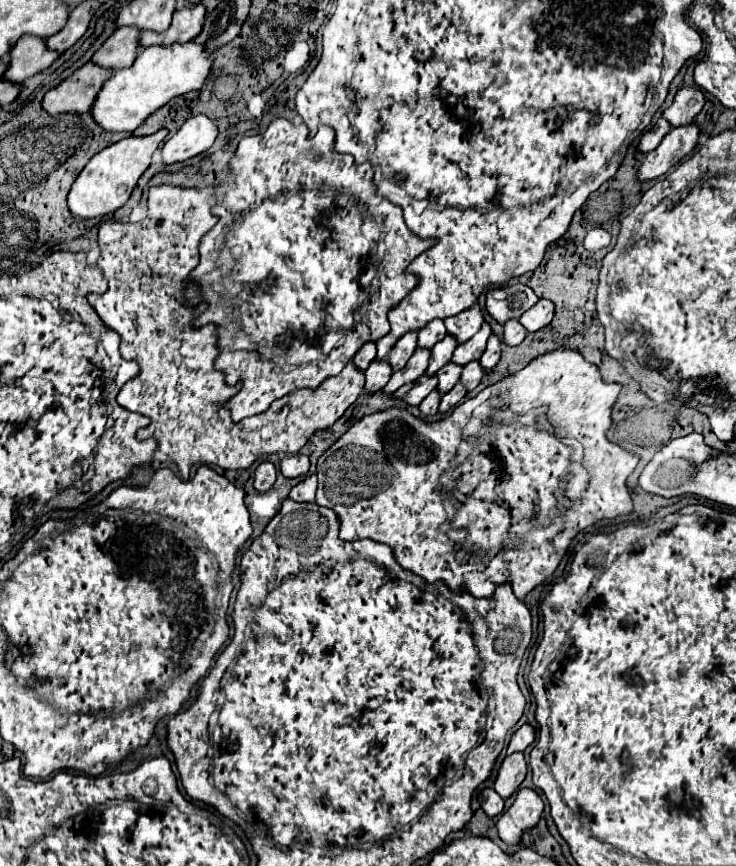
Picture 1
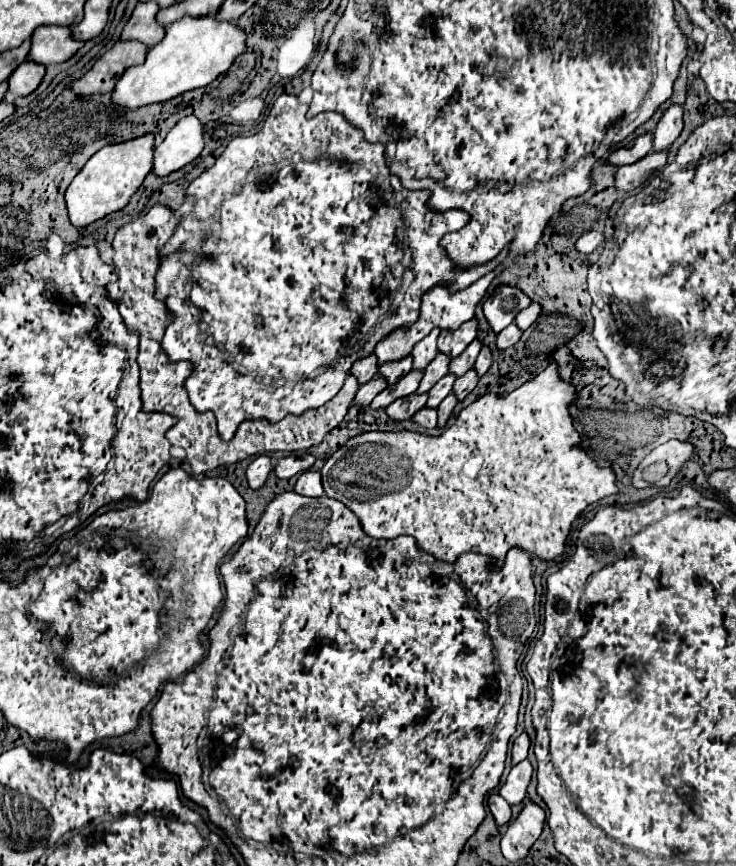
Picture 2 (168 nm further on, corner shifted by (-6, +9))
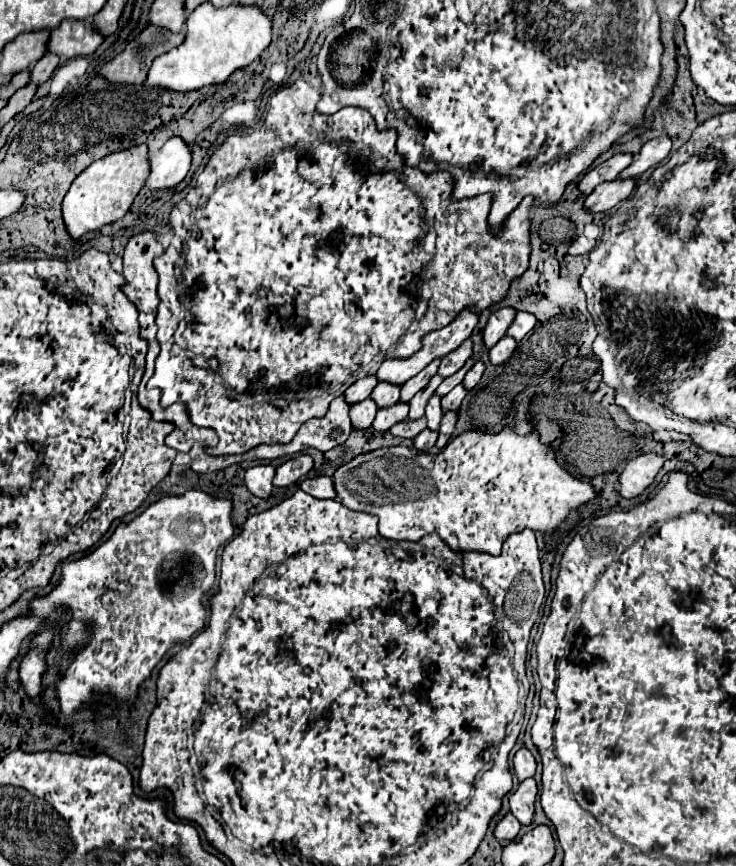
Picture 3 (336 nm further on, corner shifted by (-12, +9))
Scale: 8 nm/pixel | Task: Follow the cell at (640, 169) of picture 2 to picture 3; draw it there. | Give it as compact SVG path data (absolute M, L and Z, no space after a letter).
M612 180L612 182L602 182L598 184L592 194L586 196L584 200L584 210L598 214L598 212L608 212L612 210L618 202L626 200L630 192L634 190L636 180Z

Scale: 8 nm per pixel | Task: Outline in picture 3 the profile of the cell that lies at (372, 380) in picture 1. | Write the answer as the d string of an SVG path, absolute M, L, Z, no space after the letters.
M366 398L364 402L358 402L350 408L352 428L356 428L356 430L370 428L374 422L374 416L376 416L376 404L370 398Z

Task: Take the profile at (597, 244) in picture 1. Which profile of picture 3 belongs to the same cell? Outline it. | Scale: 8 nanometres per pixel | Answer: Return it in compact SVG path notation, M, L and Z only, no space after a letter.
M576 236L574 242L568 248L568 254L572 256L580 256L580 254L588 254L592 248L596 246L596 240L590 240L586 236Z

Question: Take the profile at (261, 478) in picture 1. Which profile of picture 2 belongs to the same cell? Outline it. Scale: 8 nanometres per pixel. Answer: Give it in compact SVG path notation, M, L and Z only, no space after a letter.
M258 456L258 458L248 466L248 470L246 470L246 480L248 480L248 484L250 484L254 490L258 490L258 488L266 482L266 478L268 478L270 472L272 472L272 462L270 462L270 458L268 458L268 456Z

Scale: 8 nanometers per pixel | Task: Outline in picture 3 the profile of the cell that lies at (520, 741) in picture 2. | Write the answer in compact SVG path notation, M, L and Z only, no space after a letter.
M520 748L516 752L516 756L514 756L514 772L516 772L516 776L518 776L520 782L524 782L526 778L534 776L534 772L536 772L536 760L530 754L530 750Z

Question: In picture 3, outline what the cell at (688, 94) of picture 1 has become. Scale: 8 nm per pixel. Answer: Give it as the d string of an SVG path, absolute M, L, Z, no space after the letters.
M660 136L660 138L654 138L654 140L646 142L642 146L642 150L638 152L638 156L632 160L632 164L628 168L624 168L618 178L624 180L624 178L642 176L646 170L662 164L664 158L670 154L670 148L672 148L672 140L668 136Z

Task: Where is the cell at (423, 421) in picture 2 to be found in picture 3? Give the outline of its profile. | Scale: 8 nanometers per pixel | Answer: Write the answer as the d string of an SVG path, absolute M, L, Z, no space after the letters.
M424 430L424 432L420 432L416 438L414 438L414 448L418 450L418 452L424 452L424 450L430 450L434 444L436 444L436 440L438 440L438 432L432 432L432 430Z

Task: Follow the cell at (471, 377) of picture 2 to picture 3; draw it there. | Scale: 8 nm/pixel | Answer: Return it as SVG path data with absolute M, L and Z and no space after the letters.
M460 384L460 386L456 386L454 390L450 390L444 398L442 398L442 412L448 412L448 410L458 410L460 408L460 402L462 402L462 398L466 396L466 388Z

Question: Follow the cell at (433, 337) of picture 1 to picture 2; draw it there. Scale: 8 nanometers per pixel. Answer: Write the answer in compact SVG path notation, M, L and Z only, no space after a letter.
M432 330L426 338L422 338L414 350L412 350L412 356L414 356L414 368L426 368L430 358L436 356L436 340L438 340L438 334L440 330Z

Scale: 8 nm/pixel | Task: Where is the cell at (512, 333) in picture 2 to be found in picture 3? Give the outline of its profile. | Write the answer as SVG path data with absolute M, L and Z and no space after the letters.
M504 336L496 346L490 348L490 352L488 352L490 362L492 362L492 364L504 364L504 362L512 356L514 350L516 350L516 342L514 342L512 338Z

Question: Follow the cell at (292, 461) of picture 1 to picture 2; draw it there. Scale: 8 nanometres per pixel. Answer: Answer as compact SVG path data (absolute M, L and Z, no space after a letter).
M292 454L292 456L286 456L278 462L278 466L274 468L274 472L278 474L278 478L292 478L304 470L310 470L314 466L314 456L312 454Z

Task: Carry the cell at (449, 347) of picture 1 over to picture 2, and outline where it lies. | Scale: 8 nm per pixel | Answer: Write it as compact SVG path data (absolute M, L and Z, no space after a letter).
M438 352L436 354L436 358L426 366L426 374L424 374L424 378L422 378L422 382L420 382L420 386L418 386L418 392L422 394L422 392L428 392L446 372L448 372L448 358L446 358L446 354L442 354L442 352Z

